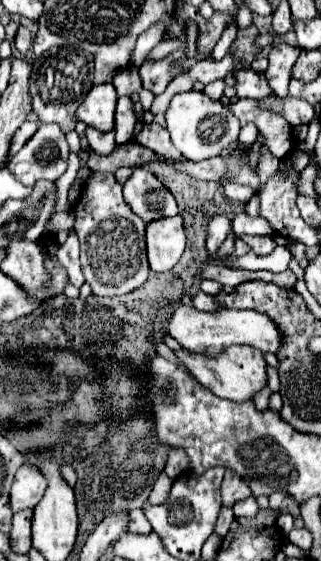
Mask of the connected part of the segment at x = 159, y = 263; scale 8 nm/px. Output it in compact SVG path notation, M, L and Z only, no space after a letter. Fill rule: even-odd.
M172 216L172 218L150 222L146 226L146 240L148 240L150 268L154 272L172 270L178 264L186 246L182 216Z

